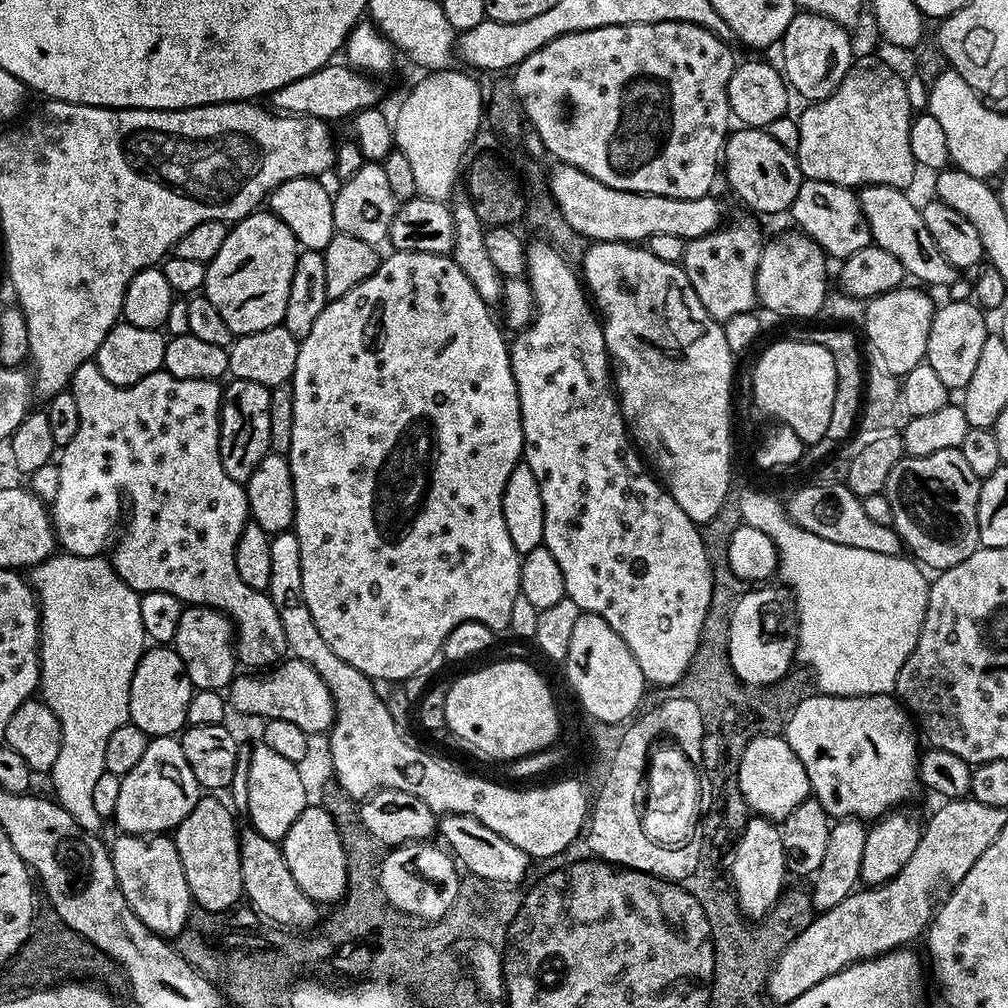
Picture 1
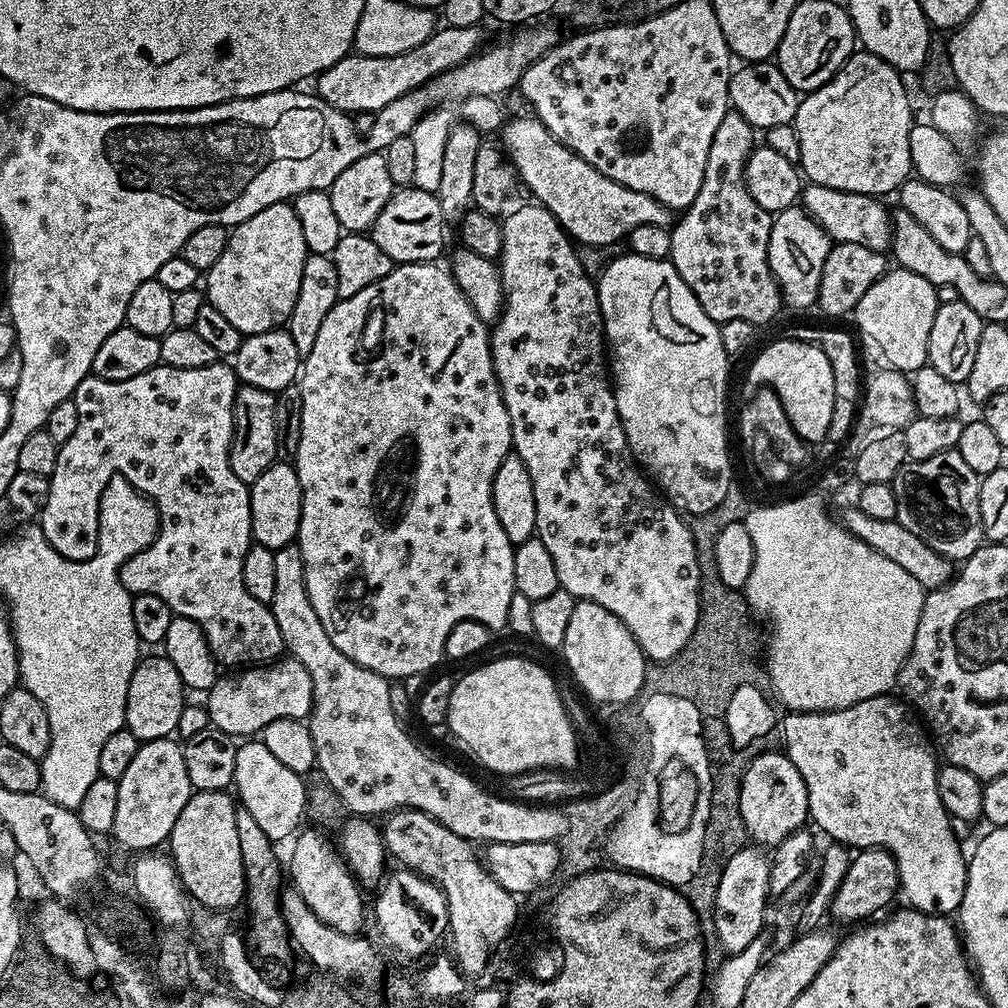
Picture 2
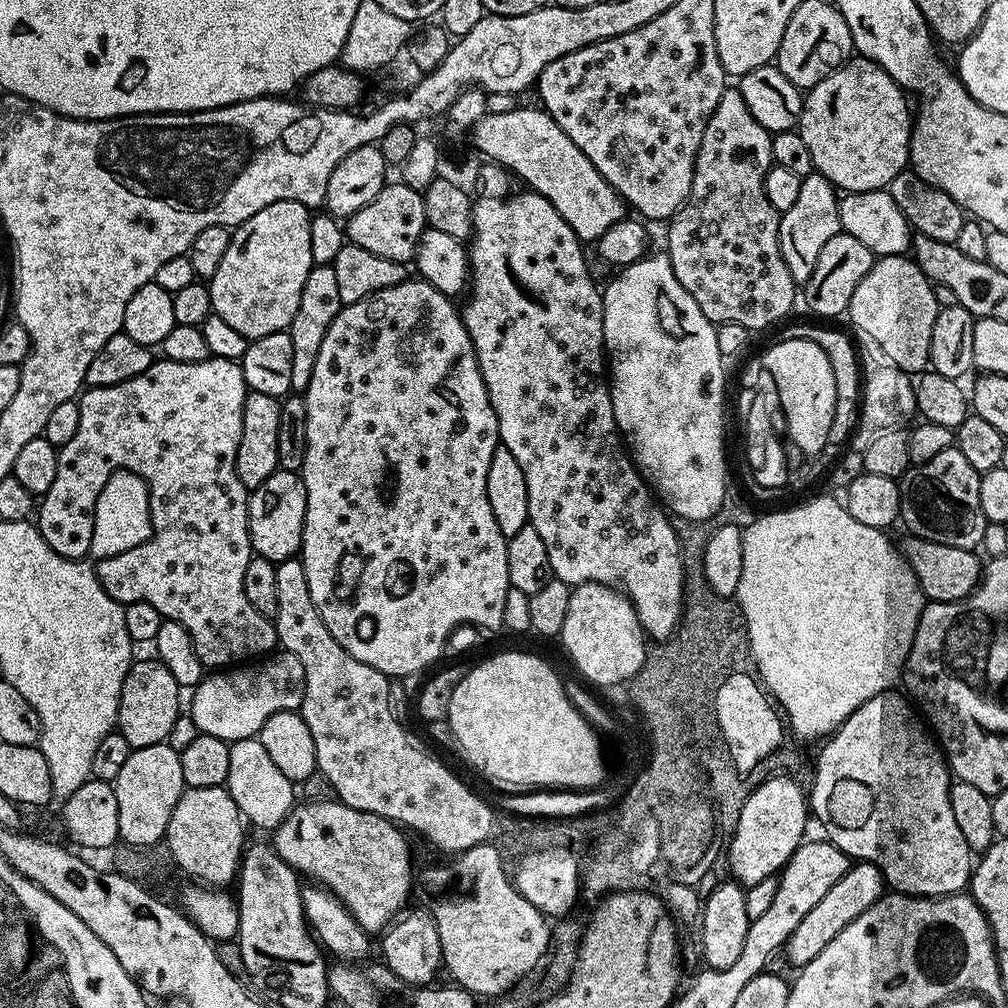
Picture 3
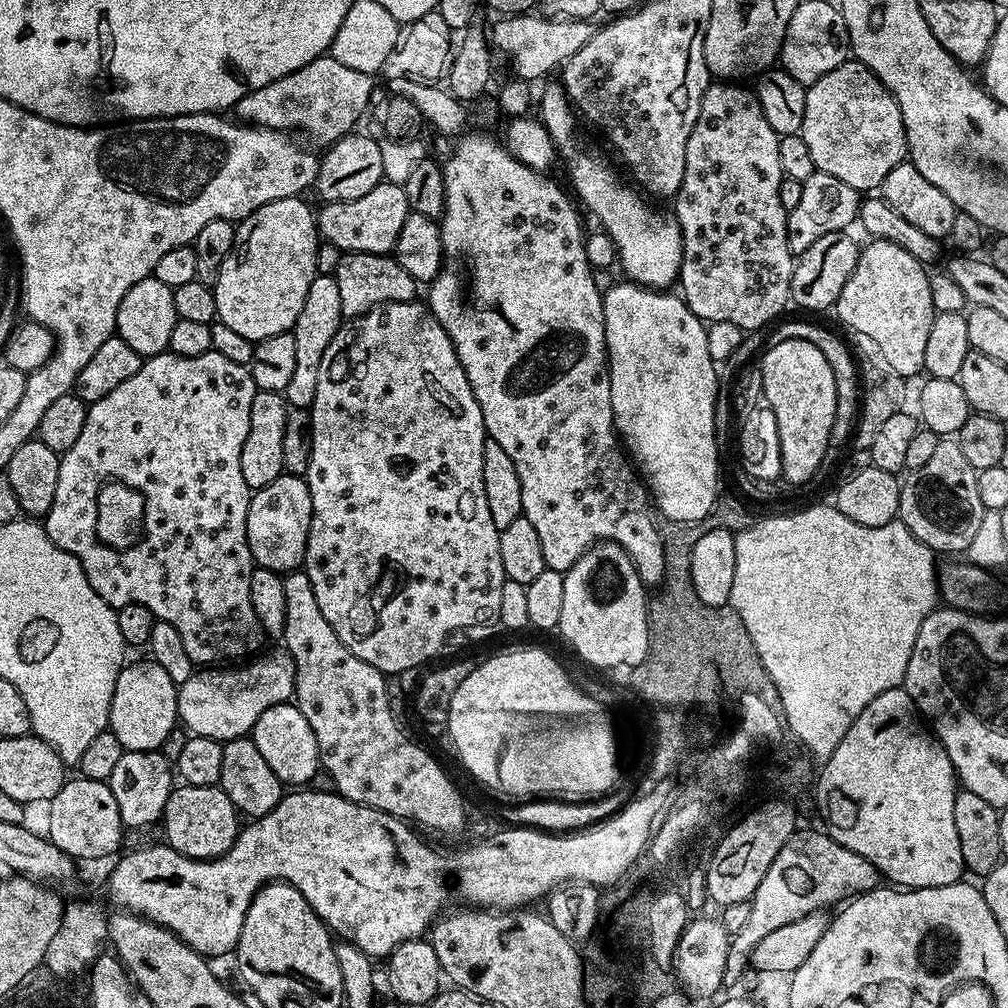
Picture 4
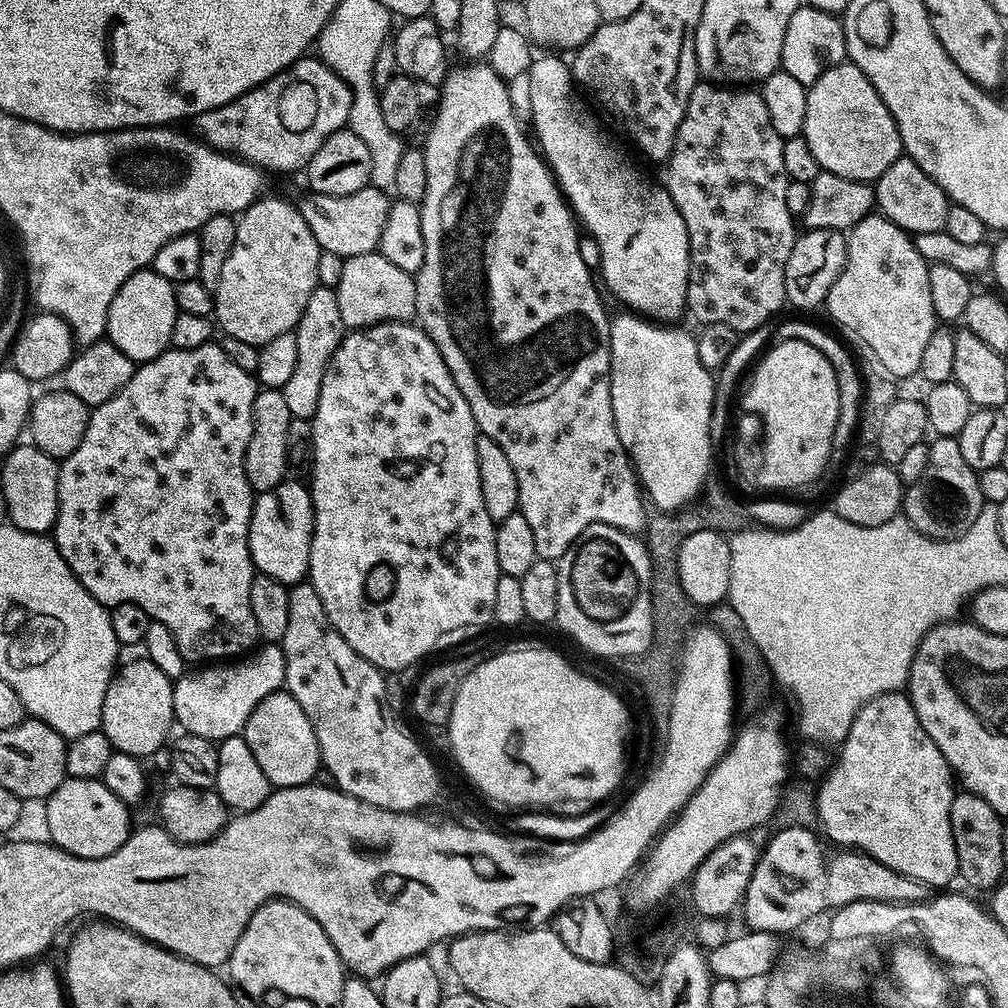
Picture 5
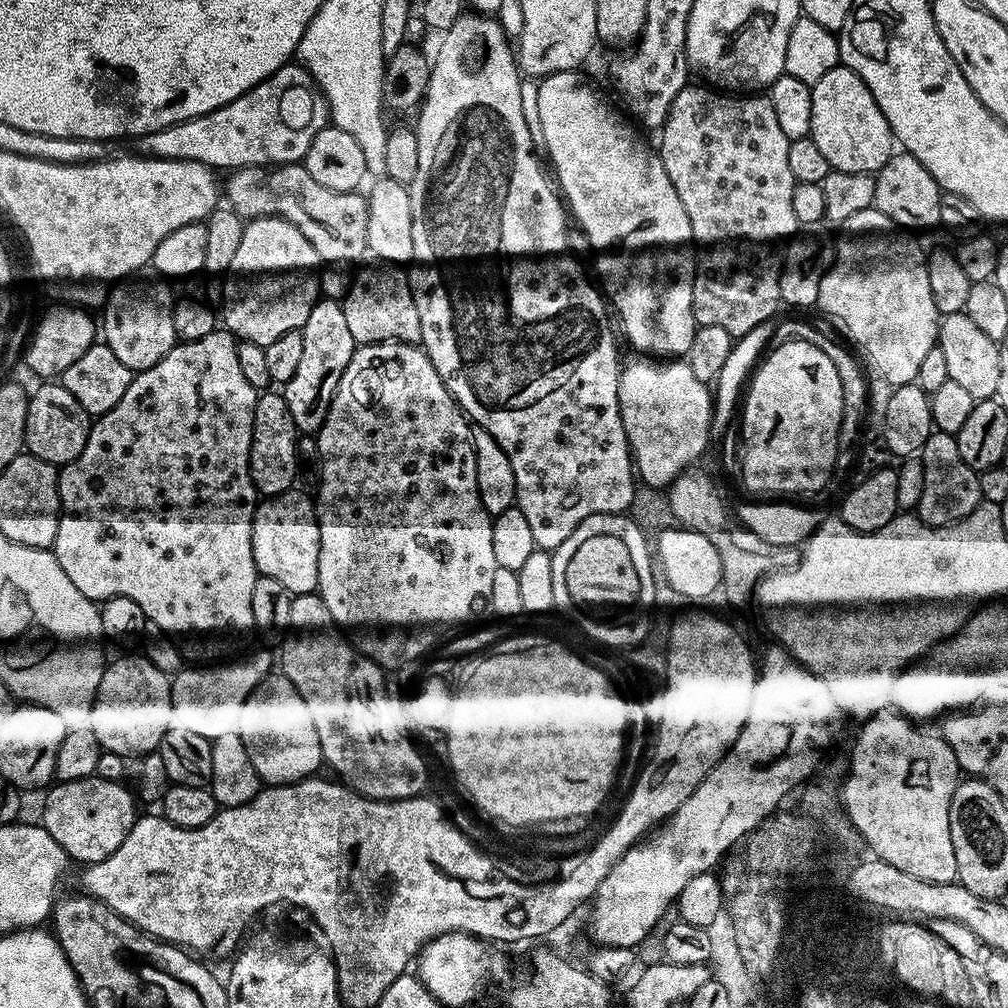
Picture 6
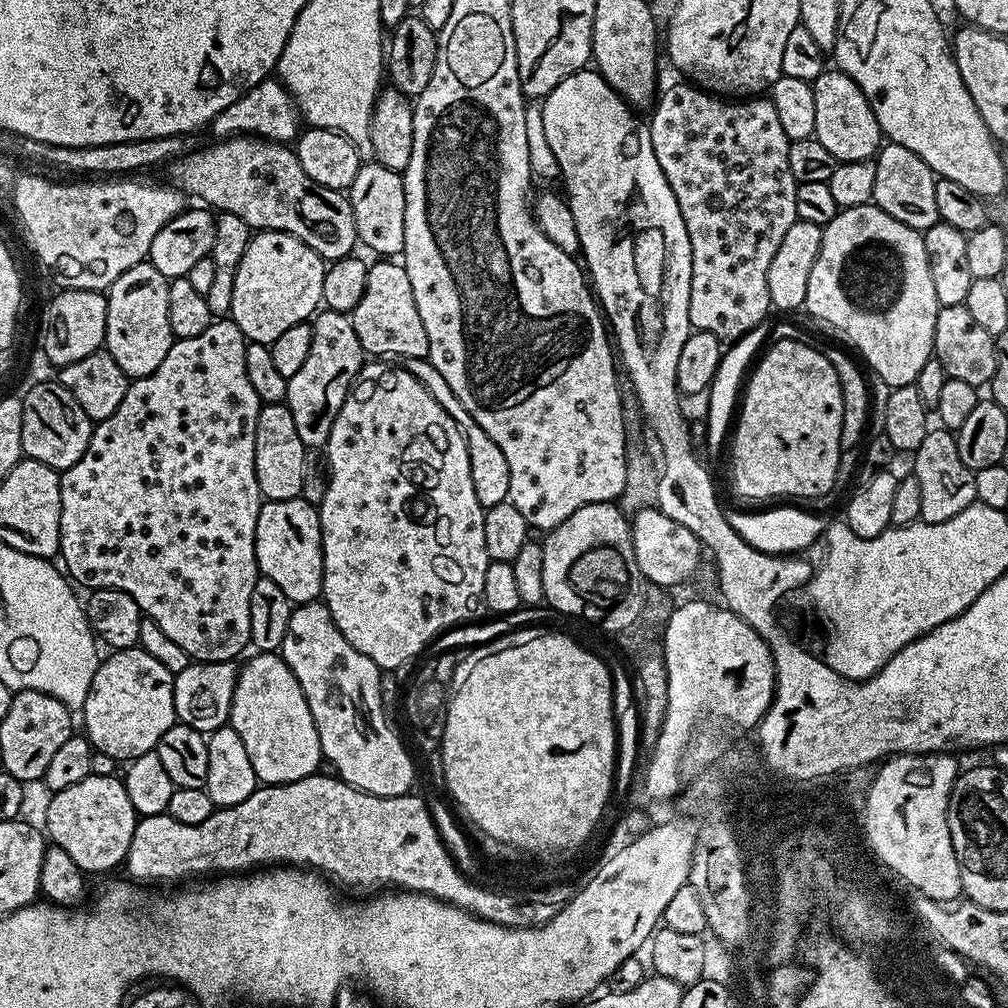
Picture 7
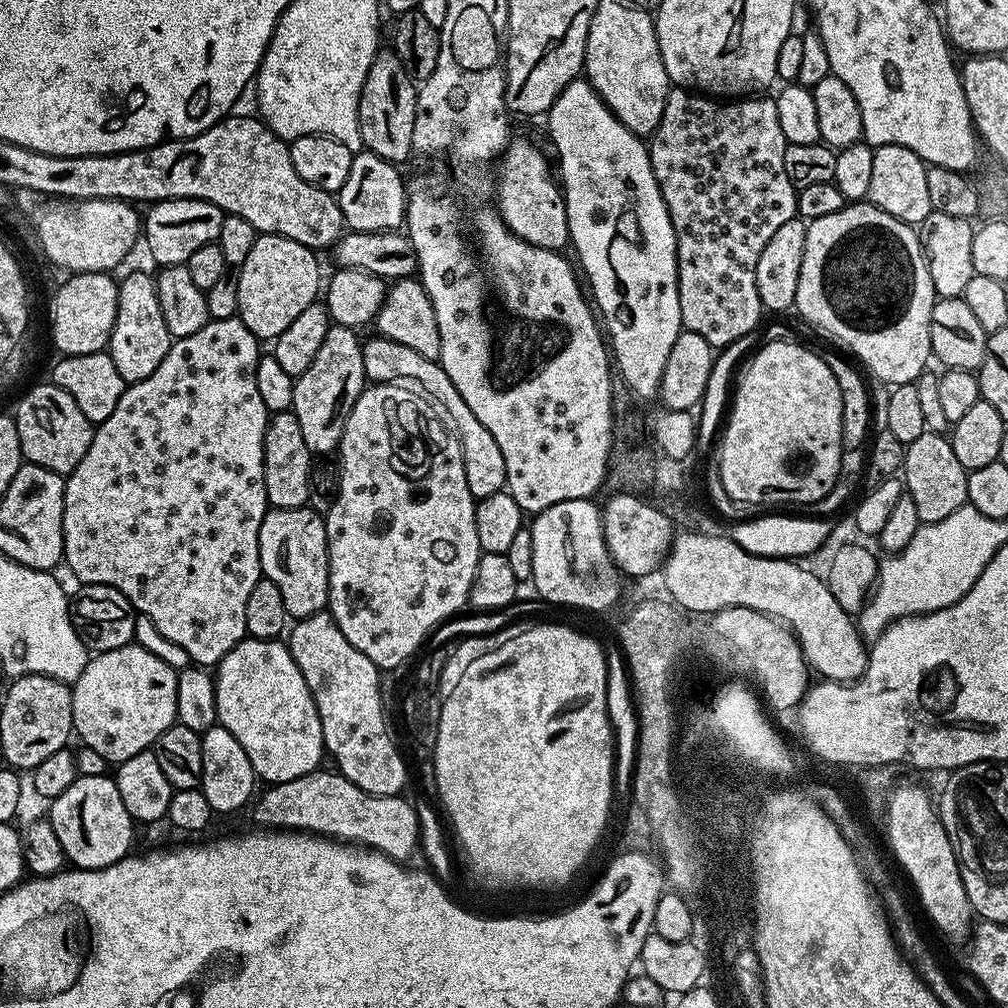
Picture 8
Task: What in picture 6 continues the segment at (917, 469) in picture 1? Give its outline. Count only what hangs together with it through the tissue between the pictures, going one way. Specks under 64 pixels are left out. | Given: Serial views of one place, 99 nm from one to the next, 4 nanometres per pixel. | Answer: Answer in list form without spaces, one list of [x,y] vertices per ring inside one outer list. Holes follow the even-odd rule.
[[[933,431],[932,436],[926,438],[926,446],[918,456],[924,462],[926,474],[918,509],[921,522],[932,528],[941,528],[966,518],[981,504],[980,477],[962,458],[953,433]]]

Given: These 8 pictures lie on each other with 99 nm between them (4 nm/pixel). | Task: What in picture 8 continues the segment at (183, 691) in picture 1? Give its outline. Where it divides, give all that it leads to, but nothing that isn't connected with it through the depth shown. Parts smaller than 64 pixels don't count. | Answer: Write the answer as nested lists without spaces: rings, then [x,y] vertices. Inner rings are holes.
[[[135,642],[118,650],[95,653],[71,685],[72,727],[79,743],[98,750],[109,765],[119,766],[134,754],[149,751],[170,725],[177,723],[177,669],[154,658],[150,650]]]

